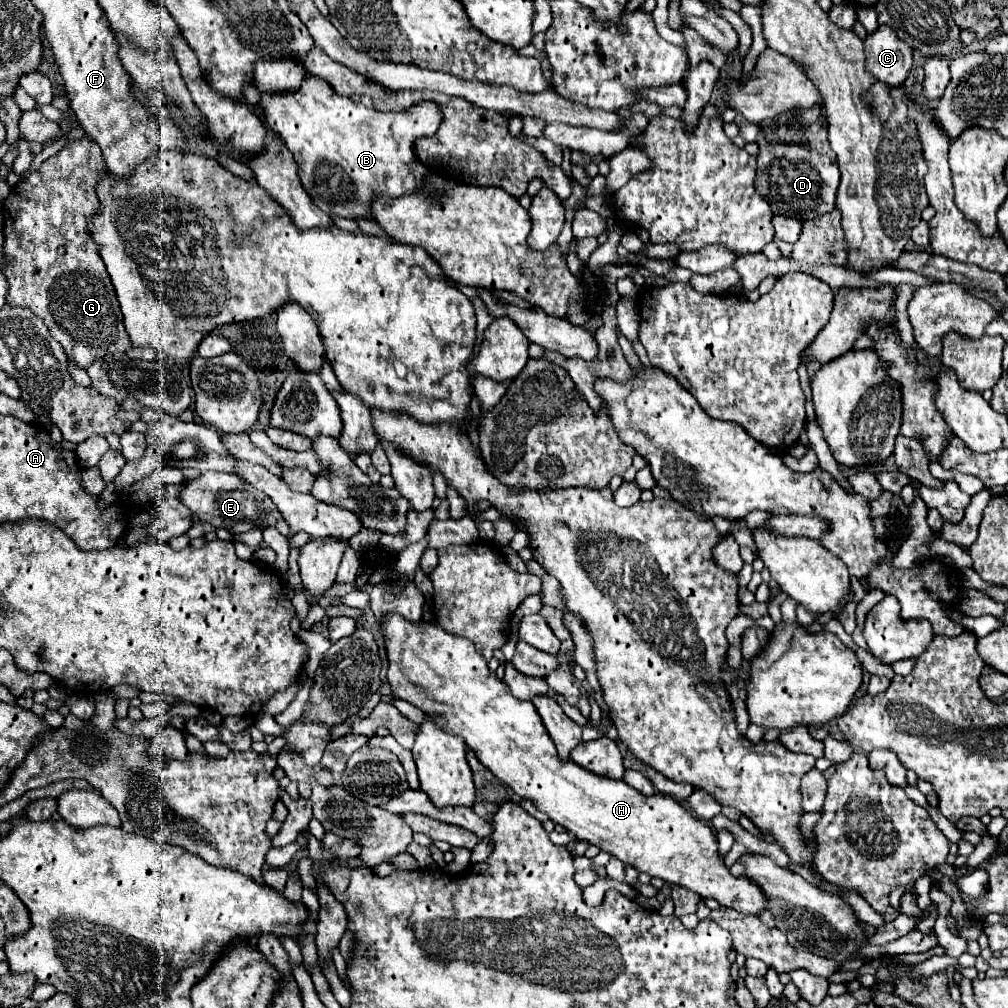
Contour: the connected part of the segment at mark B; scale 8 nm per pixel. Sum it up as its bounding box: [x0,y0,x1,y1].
[245,76,441,218]

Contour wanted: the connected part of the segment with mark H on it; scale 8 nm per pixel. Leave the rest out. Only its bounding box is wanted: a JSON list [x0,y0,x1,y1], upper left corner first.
[381,614,769,916]

